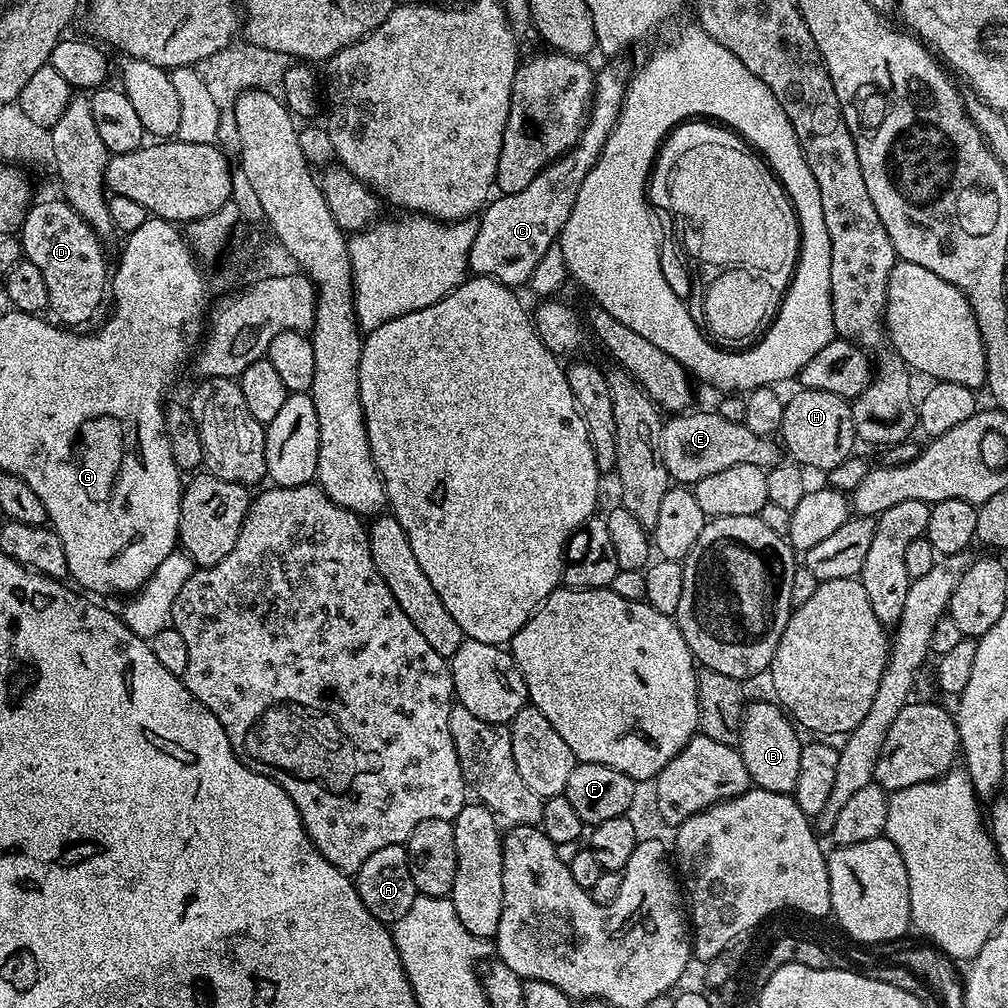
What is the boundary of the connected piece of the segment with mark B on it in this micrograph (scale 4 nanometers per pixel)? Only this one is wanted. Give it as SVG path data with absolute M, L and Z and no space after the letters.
M760 700L757 704L749 703L744 710L744 721L740 727L739 750L742 762L746 762L746 770L748 771L749 781L755 787L762 790L770 790L771 792L787 792L795 793L796 783L798 782L798 762L802 758L800 746L802 736L798 731L797 725L793 723L787 712L775 702Z

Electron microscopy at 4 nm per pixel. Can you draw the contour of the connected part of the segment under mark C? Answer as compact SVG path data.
M608 62L604 73L596 76L596 90L592 93L584 130L572 150L559 156L553 164L547 164L536 175L534 182L526 186L526 190L509 196L497 195L479 213L478 234L474 238L468 259L469 269L475 275L488 276L499 284L509 286L527 285L534 270L545 263L544 255L551 248L553 251L554 245L559 241L560 231L566 226L566 218L570 218L570 210L574 210L574 202L578 202L578 190L582 190L586 174L590 174L590 170L598 162L614 130L616 119L620 117L620 108L624 105L630 68L628 72L626 65L612 63L616 62Z

